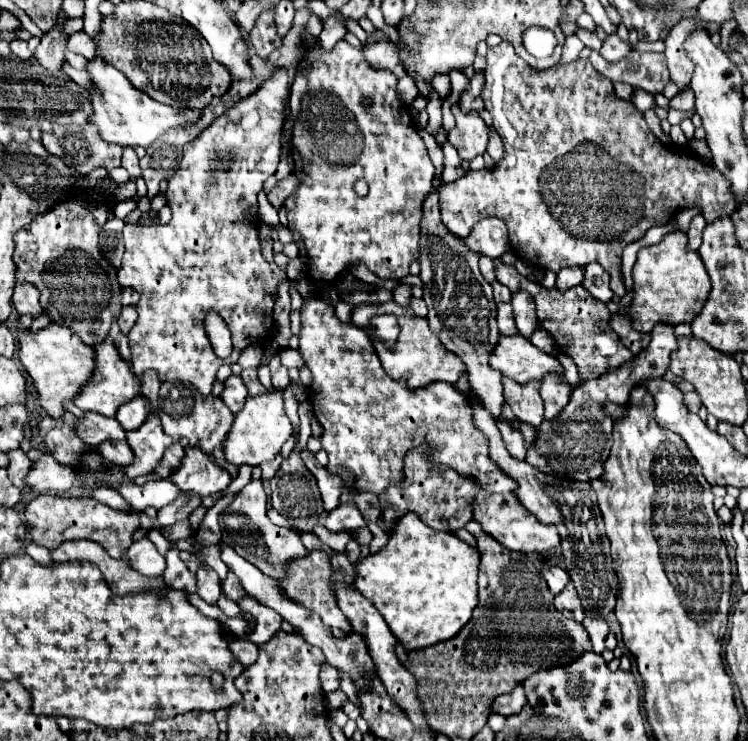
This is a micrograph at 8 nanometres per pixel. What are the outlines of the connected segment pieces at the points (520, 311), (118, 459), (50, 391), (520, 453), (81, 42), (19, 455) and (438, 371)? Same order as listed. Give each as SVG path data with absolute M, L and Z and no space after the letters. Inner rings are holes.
M517 291L513 293L511 299L513 313L515 313L515 323L521 335L531 337L533 331L537 329L537 313L535 313L535 301L527 291Z
M105 441L97 445L97 451L105 461L115 463L119 467L125 467L133 461L133 451L127 445L127 441Z
M57 323L47 325L45 329L39 329L37 333L21 331L19 333L19 359L29 377L33 379L35 391L39 395L41 409L53 417L59 419L63 415L63 401L69 401L77 395L81 385L85 385L85 379L93 373L93 359L95 351L93 347L81 343L69 327L61 327Z
M497 423L501 435L503 435L503 441L505 441L505 447L509 451L511 457L515 459L525 459L525 447L521 443L521 435L517 435L517 431L513 431L513 427L509 427L509 423Z
M79 31L79 33L71 35L69 43L67 43L67 49L73 51L73 53L77 53L77 55L83 55L87 61L91 61L91 59L97 57L95 55L95 43L93 43L93 39L85 31Z
M13 449L7 453L9 455L9 465L7 465L7 473L9 473L9 479L13 485L17 485L19 489L27 491L29 487L23 485L23 477L27 475L29 471L29 459L27 455L21 451L21 449Z
M395 301L389 303L381 303L381 305L367 305L363 303L361 307L357 307L353 311L351 323L357 323L359 327L365 327L365 323L369 323L369 319L373 315L383 315L383 313L393 313L397 315L399 323L401 323L401 335L397 339L395 349L387 349L383 343L377 343L377 355L381 359L383 369L393 377L399 379L401 375L407 375L407 383L413 389L423 389L435 381L447 381L447 383L457 383L463 375L465 375L465 363L453 355L451 351L447 351L441 341L437 339L437 335L433 335L433 331L429 329L427 319L421 319L413 313L411 307L401 307Z

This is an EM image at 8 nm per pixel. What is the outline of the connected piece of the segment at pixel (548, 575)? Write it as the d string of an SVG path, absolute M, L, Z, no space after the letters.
M545 567L543 569L543 577L545 577L545 581L547 581L547 585L549 585L553 595L563 591L565 585L571 581L569 573L565 569L561 569L561 567Z

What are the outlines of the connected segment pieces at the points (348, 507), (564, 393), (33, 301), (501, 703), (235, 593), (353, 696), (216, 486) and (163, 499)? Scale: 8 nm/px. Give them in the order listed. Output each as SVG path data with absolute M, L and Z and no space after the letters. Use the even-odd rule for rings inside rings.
M341 503L337 509L333 509L325 521L325 527L331 531L345 531L345 529L355 529L361 527L363 517L359 509L353 503Z
M547 375L541 383L541 397L545 401L545 419L549 421L549 419L555 419L569 403L571 387L561 383L557 375Z
M15 283L15 291L13 291L13 307L17 309L19 315L39 315L43 313L41 305L39 305L39 289L31 283Z
M517 685L511 693L501 695L501 699L497 699L497 703L493 703L493 711L495 713L501 713L505 717L517 715L523 707L525 707L525 691L523 691L523 685Z
M229 573L229 577L225 579L225 583L223 583L223 593L225 593L229 599L233 599L235 603L237 603L241 597L245 597L245 591L241 591L241 583L237 583L237 577L235 577L233 573Z
M339 672L340 689L347 695L348 699L355 705L359 706L359 699L357 697L357 689L351 677L345 672Z
M187 447L181 465L169 477L183 493L193 495L213 495L217 491L225 491L231 483L231 475L227 469L219 467L197 447Z
M169 479L163 481L147 481L145 485L137 485L137 483L119 483L115 487L115 491L135 509L135 511L145 511L147 507L155 507L161 509L165 505L169 505L171 501L175 501L181 491L177 491L177 487L173 487L173 483Z

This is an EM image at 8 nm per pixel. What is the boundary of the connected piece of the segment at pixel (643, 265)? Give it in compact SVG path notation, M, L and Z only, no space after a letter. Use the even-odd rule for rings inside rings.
M673 231L665 235L657 245L643 247L637 253L637 263L633 265L633 301L627 311L633 329L641 333L651 333L657 323L691 323L695 315L703 309L711 291L711 281L705 265L695 251L687 251L687 235L683 231Z

